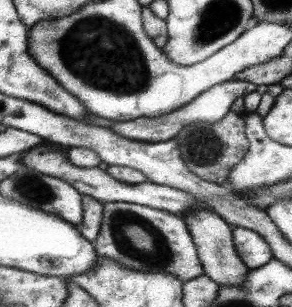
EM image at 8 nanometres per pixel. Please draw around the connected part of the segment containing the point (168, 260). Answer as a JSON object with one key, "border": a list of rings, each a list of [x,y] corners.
{"border":[[[122,202],[104,203],[100,234],[94,243],[98,256],[142,272],[170,272],[182,282],[204,274],[197,249],[183,217],[154,208]]]}

